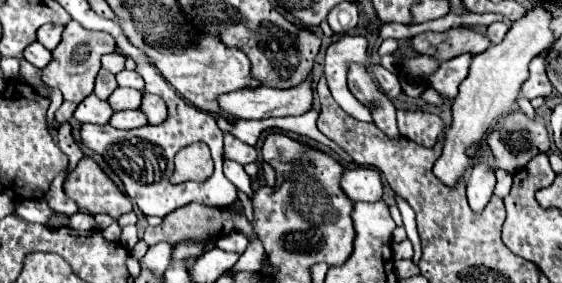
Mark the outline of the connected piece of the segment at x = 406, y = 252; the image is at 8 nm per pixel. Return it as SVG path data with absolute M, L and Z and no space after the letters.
M404 240L404 242L400 242L400 244L394 244L394 246L392 246L392 252L394 252L394 258L396 258L396 260L412 258L412 254L414 254L412 242L410 242L410 240Z

